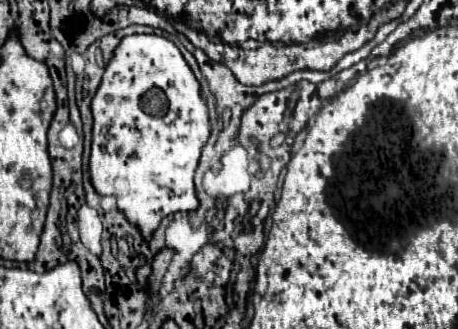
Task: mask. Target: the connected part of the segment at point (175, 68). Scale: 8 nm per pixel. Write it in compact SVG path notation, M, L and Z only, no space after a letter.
M133 34L121 38L105 68L101 86L91 100L91 112L89 172L93 188L99 196L111 194L117 198L117 208L125 214L129 224L139 228L143 240L151 240L165 216L199 208L193 174L197 170L201 150L211 136L209 110L201 94L201 84L171 40L157 34Z

